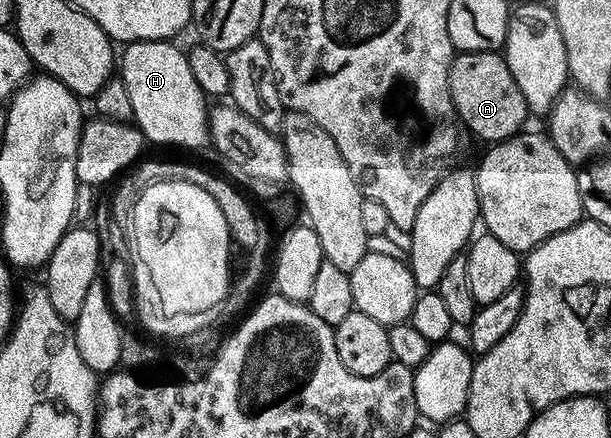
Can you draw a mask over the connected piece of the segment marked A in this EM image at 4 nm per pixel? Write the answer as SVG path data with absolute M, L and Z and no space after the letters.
M457 52L448 66L448 90L459 124L465 125L474 136L481 137L487 143L516 136L525 128L524 120L529 120L526 99L522 99L522 91L518 83L514 83L514 75L510 75L503 52Z

